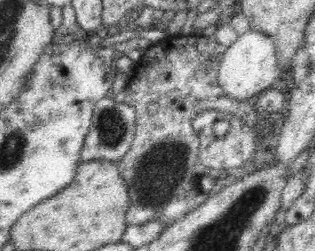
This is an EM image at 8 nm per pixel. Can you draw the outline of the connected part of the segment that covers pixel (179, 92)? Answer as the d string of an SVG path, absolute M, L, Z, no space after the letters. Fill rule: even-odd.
M198 32L179 37L164 37L156 44L149 46L141 60L137 62L132 77L124 89L123 102L134 109L136 115L136 128L132 145L128 152L116 162L122 180L126 180L128 186L128 210L126 210L126 226L146 224L150 221L160 221L172 224L178 219L184 218L191 210L198 208L207 198L218 194L225 186L230 186L244 176L250 176L256 172L254 161L247 162L242 168L234 170L212 170L205 168L198 160L199 138L192 128L192 120L204 110L221 110L231 112L239 116L247 126L256 126L263 122L262 116L256 113L252 103L230 98L218 82L219 66L222 54L226 46L216 42L213 36L203 36ZM208 174L216 178L213 189L204 193L199 187L199 179Z

